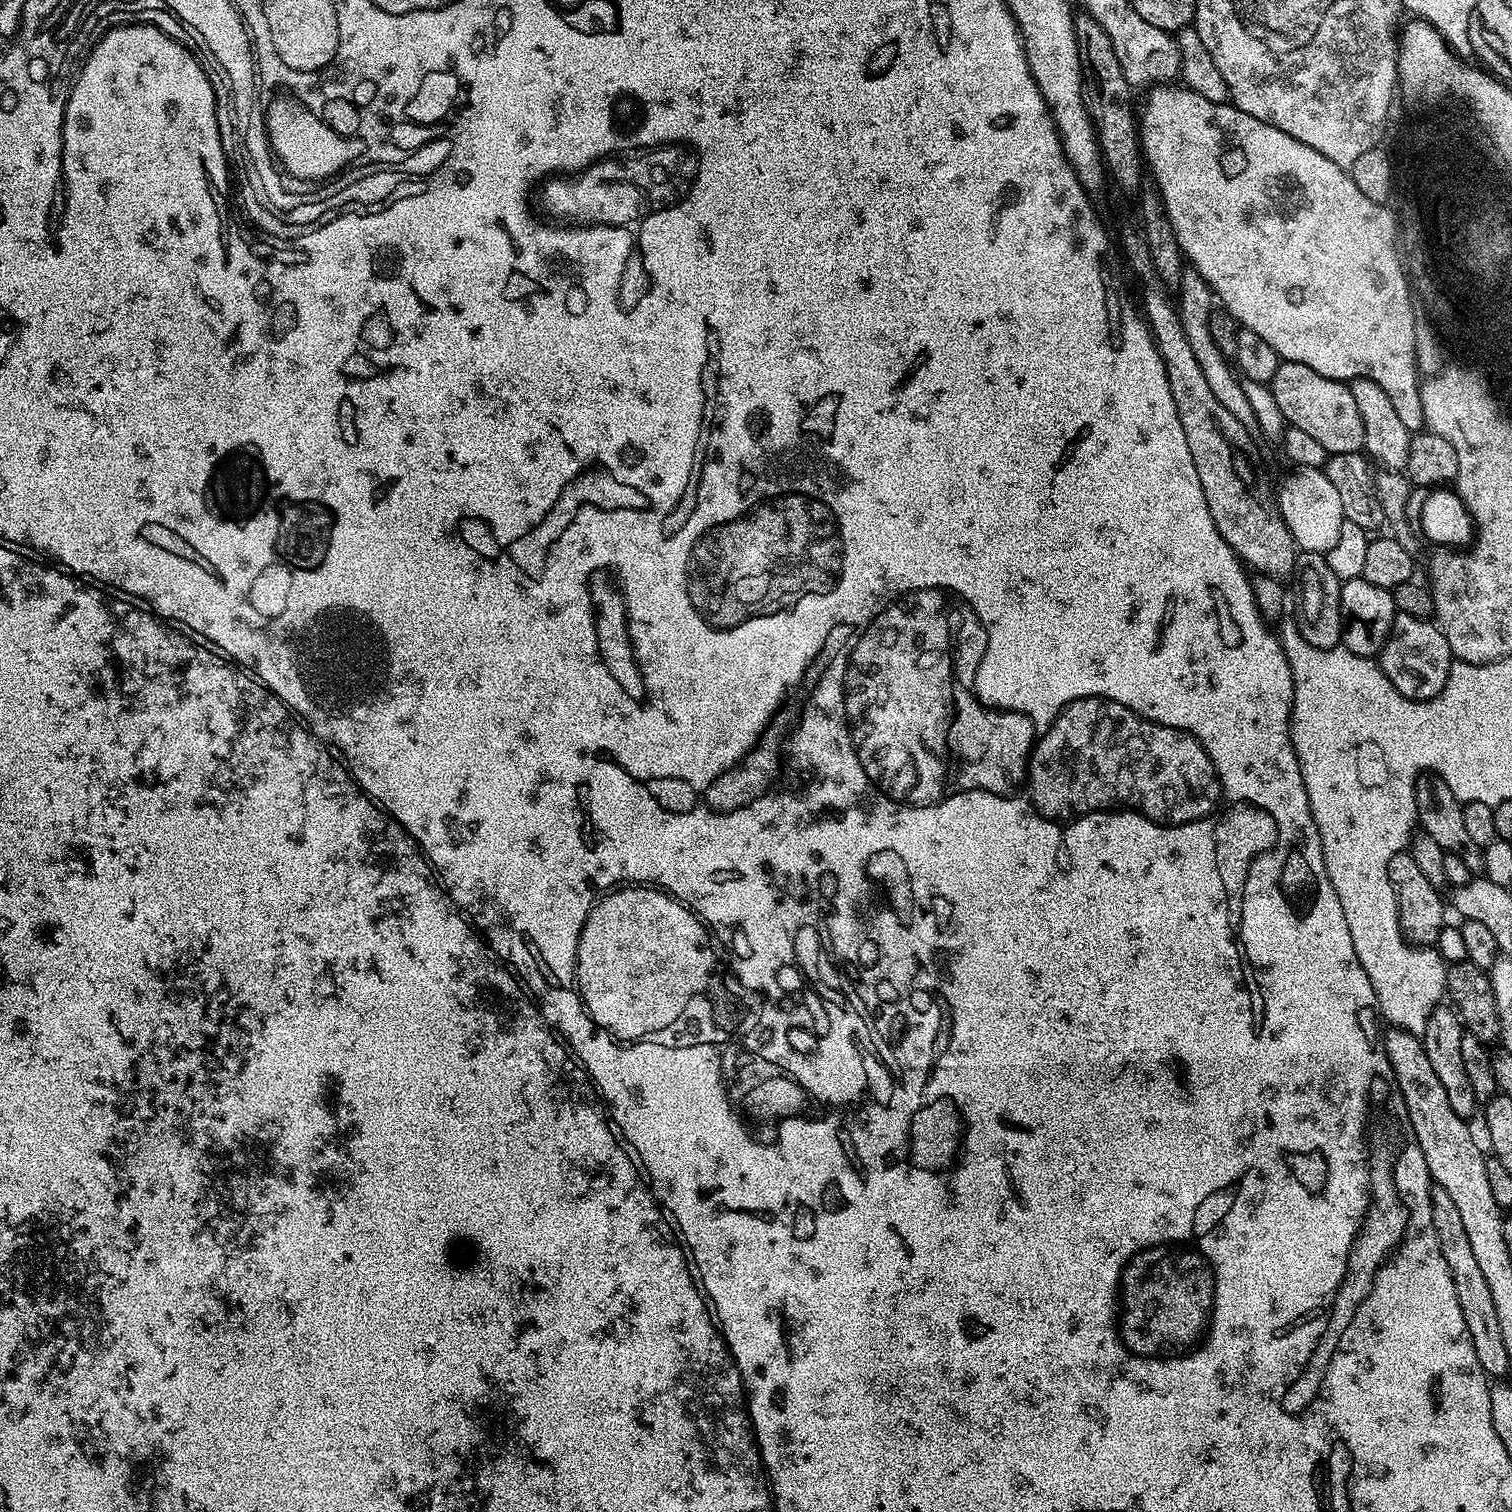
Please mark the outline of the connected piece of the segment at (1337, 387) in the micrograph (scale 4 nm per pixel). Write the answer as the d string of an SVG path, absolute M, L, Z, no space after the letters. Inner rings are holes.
M1286 360L1278 366L1270 387L1285 421L1310 434L1310 438L1315 438L1329 454L1350 454L1363 449L1362 418L1358 415L1352 389L1344 380L1331 380L1302 362Z

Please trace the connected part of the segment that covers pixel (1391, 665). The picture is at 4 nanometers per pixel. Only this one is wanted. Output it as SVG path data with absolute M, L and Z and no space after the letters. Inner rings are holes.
M1397 611L1394 626L1378 657L1380 669L1402 695L1411 700L1434 698L1452 674L1454 657L1439 624Z

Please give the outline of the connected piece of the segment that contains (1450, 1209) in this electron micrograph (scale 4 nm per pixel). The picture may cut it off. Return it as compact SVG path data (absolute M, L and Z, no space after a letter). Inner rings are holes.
M1433 1183L1430 1194L1434 1234L1438 1234L1438 1246L1442 1246L1442 1258L1450 1266L1450 1278L1454 1278L1454 1291L1458 1294L1458 1306L1462 1306L1462 1318L1466 1318L1466 1330L1470 1330L1470 1342L1474 1342L1474 1354L1482 1362L1482 1370L1489 1378L1504 1378L1510 1368L1506 1358L1506 1346L1502 1346L1502 1330L1498 1327L1498 1313L1494 1311L1494 1301L1490 1299L1490 1289L1486 1287L1486 1277L1478 1270L1478 1262L1470 1250L1470 1238L1462 1226L1458 1206L1450 1199L1450 1194L1442 1186Z

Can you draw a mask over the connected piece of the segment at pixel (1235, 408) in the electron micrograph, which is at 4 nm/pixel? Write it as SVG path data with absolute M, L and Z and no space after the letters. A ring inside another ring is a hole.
M1191 266L1185 267L1180 279L1178 289L1178 307L1180 310L1180 321L1182 330L1186 330L1186 339L1190 342L1190 350L1194 350L1194 358L1198 358L1198 366L1202 366L1202 374L1206 377L1206 382L1210 385L1210 390L1214 393L1214 398L1234 414L1234 418L1244 427L1245 430L1256 428L1254 410L1250 410L1250 398L1246 398L1246 390L1241 377L1234 371L1233 365L1226 361L1225 353L1220 351L1218 342L1212 333L1212 317L1214 315L1214 297L1212 287L1194 270Z

